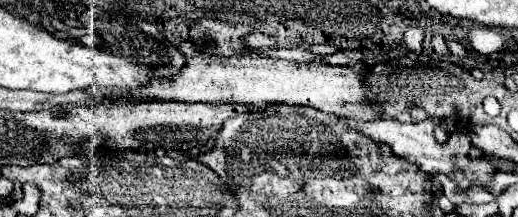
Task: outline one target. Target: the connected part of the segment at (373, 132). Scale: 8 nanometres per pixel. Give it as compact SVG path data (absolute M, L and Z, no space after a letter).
M344 119L346 127L376 141L382 145L388 145L392 149L392 153L396 153L398 157L410 161L412 165L416 165L420 171L430 173L430 175L438 175L444 173L448 177L452 177L452 169L454 163L458 163L462 167L462 171L466 173L466 177L472 181L476 181L478 185L482 185L484 181L488 181L496 169L492 167L492 163L486 163L484 159L468 159L468 149L470 149L470 135L464 131L452 133L450 139L444 145L438 145L438 141L434 139L434 123L430 119L420 121L420 123L402 123L402 121L394 121L394 119L376 119L376 121L352 121L352 119Z

